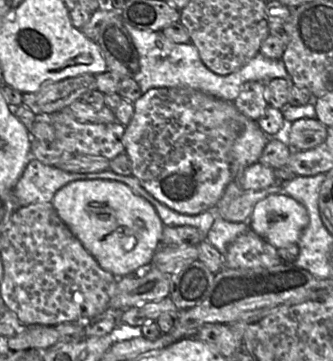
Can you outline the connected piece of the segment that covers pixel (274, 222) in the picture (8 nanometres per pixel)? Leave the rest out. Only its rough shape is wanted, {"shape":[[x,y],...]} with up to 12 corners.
{"shape":[[286,193],[255,205],[248,224],[279,249],[298,243],[309,224]]}

